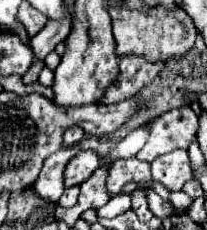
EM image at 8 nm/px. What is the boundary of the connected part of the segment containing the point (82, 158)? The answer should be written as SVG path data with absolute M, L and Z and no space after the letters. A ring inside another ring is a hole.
M87 149L87 151L79 151L67 165L65 169L65 185L67 187L73 187L73 185L81 185L83 181L87 181L93 171L97 167L101 167L103 163L103 157L97 155L95 151Z

